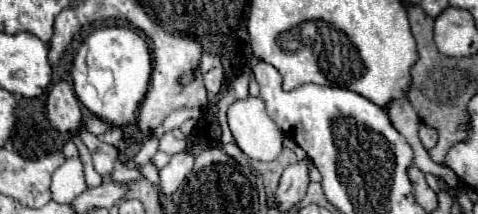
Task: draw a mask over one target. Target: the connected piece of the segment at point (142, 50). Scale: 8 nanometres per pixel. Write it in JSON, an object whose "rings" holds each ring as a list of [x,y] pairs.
{"rings":[[[107,27],[99,35],[83,39],[73,59],[73,89],[77,99],[99,119],[113,127],[135,123],[139,105],[149,89],[151,53],[143,37],[129,27]]]}

